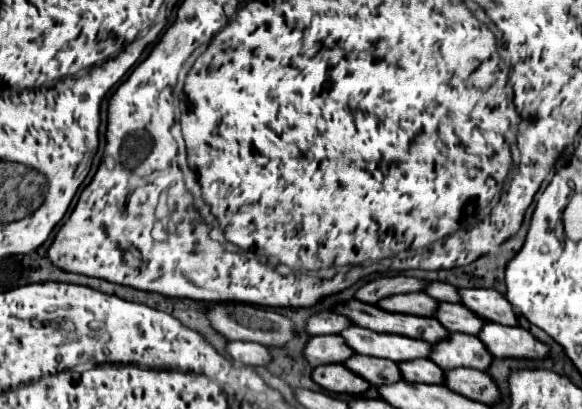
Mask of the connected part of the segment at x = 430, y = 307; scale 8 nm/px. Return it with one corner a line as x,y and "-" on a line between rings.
424,292
390,296
390,298
378,302
378,306
380,306
382,310
400,312
400,314
414,314
414,316
424,316
424,318
436,314
436,304
440,304
440,302
428,298

